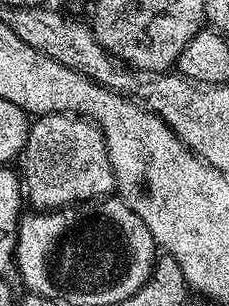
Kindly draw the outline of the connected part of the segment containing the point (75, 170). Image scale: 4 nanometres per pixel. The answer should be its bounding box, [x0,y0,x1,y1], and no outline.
[21,114,116,211]

